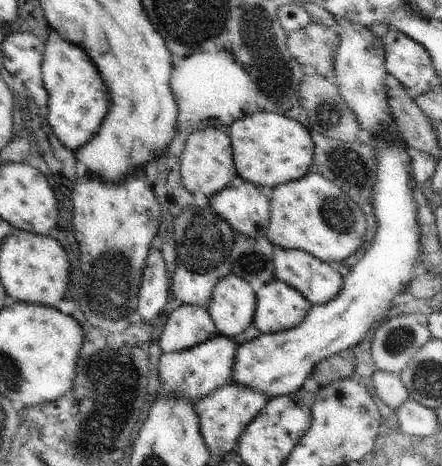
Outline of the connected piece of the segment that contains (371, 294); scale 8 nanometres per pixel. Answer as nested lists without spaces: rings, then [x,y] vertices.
[[[377,135],[371,137],[370,144],[376,158],[373,208],[379,228],[375,230],[369,250],[345,278],[335,300],[313,305],[298,328],[276,334],[259,334],[254,340],[239,343],[236,360],[233,360],[231,383],[263,392],[271,399],[294,394],[323,360],[358,345],[369,329],[383,323],[383,318],[393,307],[395,296],[411,282],[411,272],[415,264],[419,266],[422,254],[417,202],[407,170],[412,162],[412,151],[397,140],[384,143]]]

